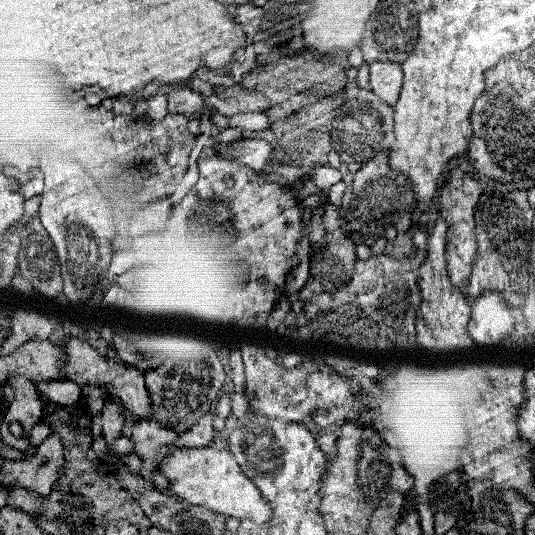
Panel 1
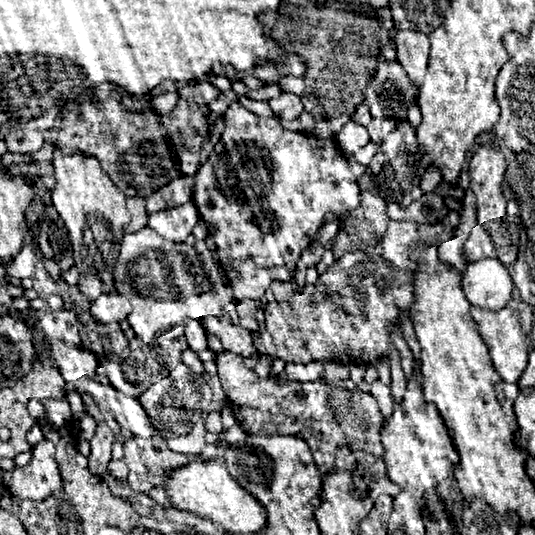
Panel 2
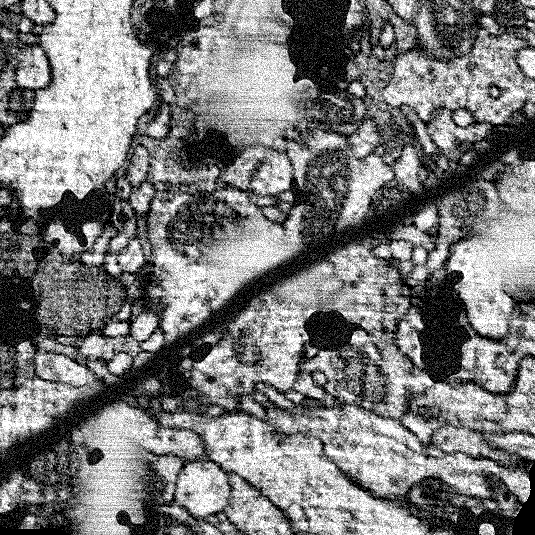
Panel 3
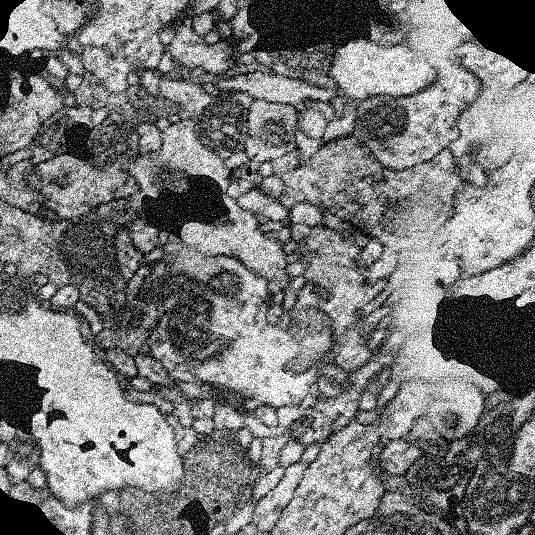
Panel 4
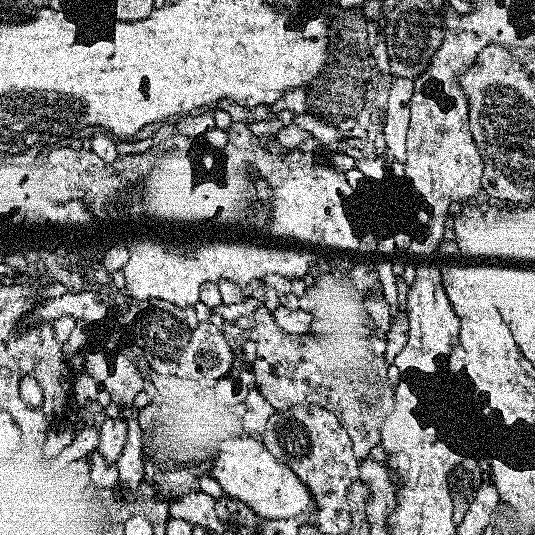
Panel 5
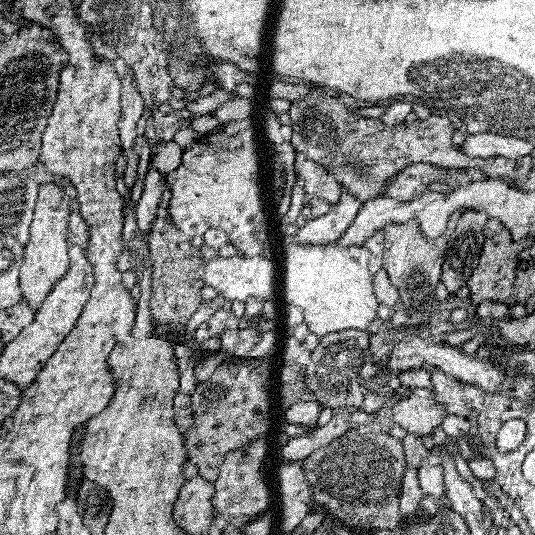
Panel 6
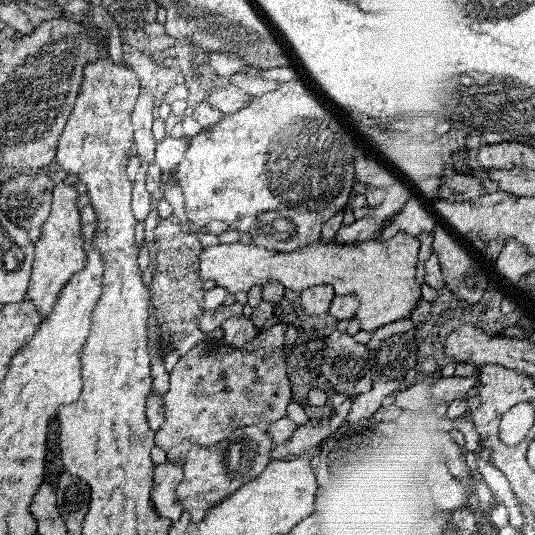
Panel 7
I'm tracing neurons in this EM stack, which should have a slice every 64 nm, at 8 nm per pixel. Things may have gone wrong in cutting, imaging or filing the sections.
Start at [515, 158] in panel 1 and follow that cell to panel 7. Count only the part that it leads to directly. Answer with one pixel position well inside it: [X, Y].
[15, 117]

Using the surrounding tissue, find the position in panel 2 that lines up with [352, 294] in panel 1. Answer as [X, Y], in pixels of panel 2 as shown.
[379, 249]

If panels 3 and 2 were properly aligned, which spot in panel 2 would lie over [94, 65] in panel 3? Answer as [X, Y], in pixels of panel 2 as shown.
[123, 31]

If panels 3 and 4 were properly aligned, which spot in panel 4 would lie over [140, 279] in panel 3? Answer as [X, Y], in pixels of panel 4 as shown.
[220, 400]

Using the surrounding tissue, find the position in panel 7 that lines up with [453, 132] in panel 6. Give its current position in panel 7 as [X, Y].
[473, 145]

